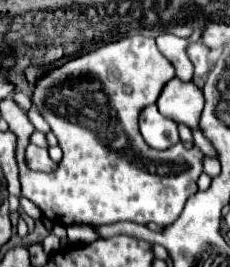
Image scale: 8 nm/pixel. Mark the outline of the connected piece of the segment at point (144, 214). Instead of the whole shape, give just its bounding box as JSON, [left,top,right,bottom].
[17,35,203,227]

